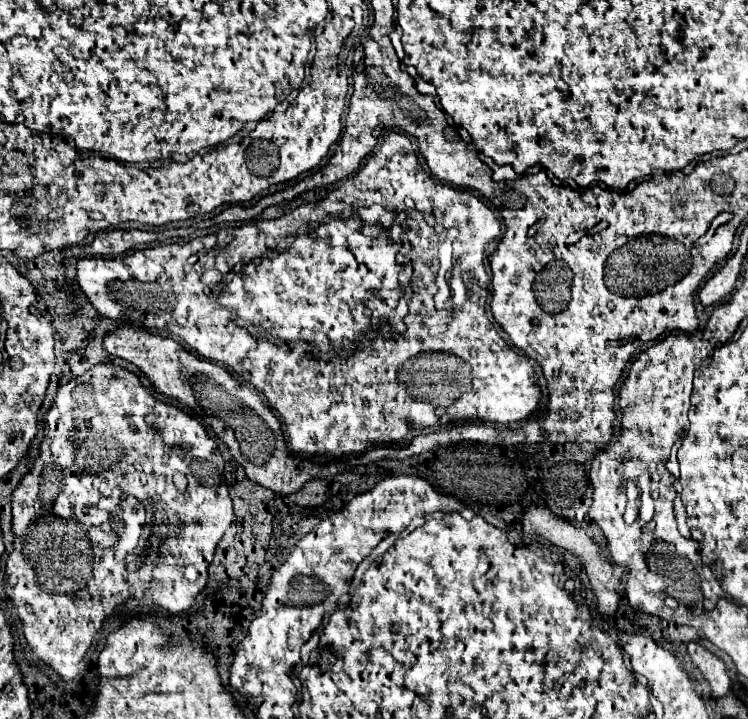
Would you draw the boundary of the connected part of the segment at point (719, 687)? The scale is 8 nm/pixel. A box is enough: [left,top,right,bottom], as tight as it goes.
[688,642,730,696]

